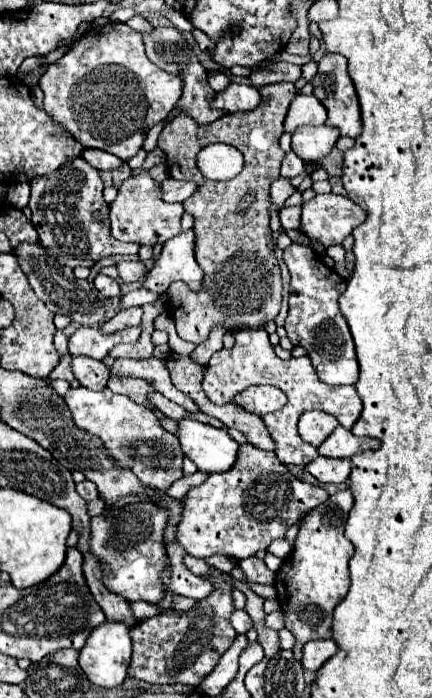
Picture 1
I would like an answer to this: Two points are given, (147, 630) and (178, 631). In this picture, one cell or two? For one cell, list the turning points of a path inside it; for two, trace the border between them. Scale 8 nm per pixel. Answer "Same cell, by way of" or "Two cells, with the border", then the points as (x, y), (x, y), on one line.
Same cell, by way of (163, 630)

